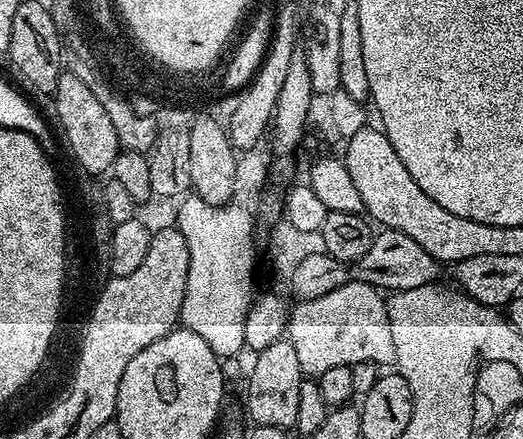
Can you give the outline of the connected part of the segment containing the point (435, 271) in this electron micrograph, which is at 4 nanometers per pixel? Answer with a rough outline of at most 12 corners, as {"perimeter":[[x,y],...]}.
{"perimeter":[[384,228],[342,283],[396,293],[437,283],[444,268],[413,237]]}

